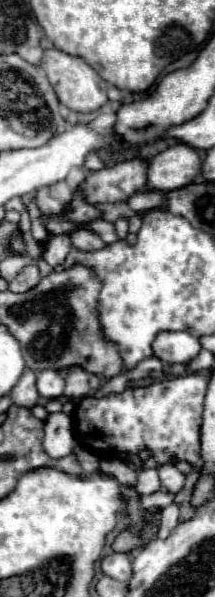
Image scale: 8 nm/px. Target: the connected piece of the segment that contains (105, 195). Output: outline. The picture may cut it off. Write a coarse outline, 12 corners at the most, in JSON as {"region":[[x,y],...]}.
{"region":[[146,162],[90,172],[78,186],[88,204],[124,202],[146,186]]}

